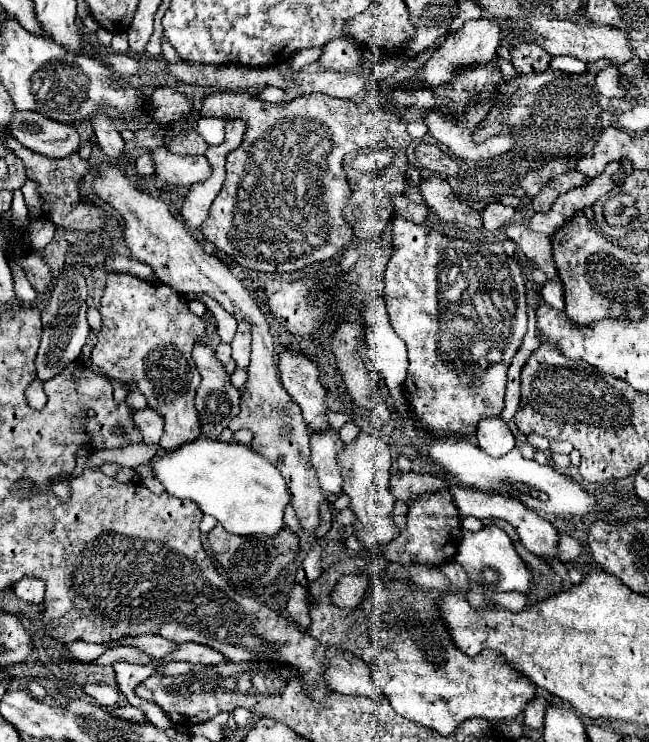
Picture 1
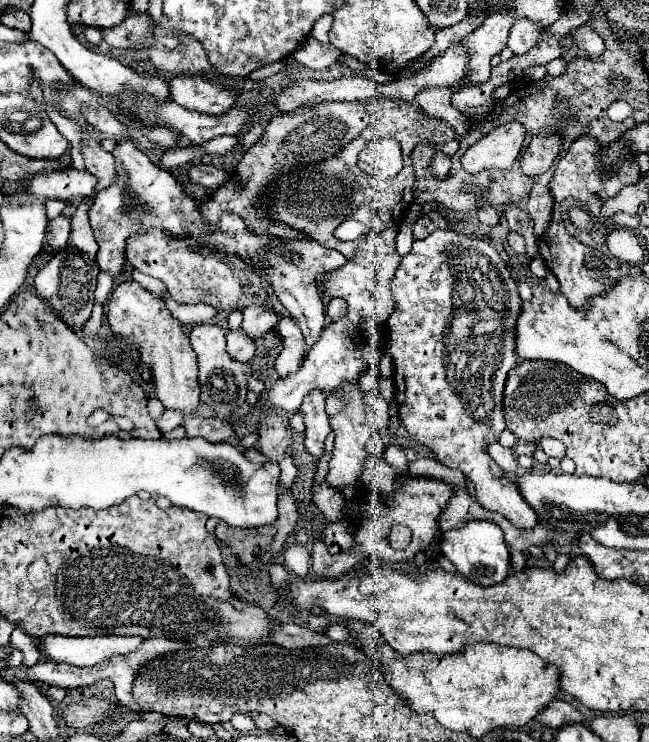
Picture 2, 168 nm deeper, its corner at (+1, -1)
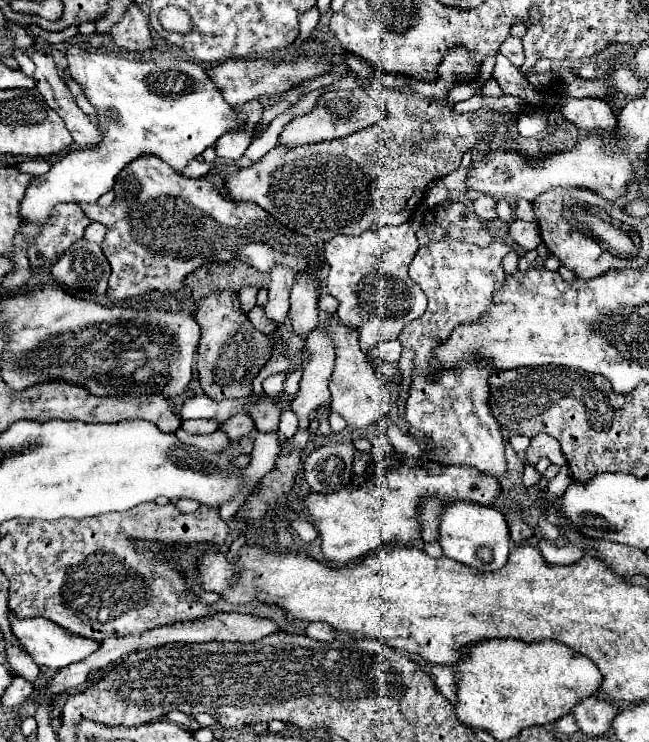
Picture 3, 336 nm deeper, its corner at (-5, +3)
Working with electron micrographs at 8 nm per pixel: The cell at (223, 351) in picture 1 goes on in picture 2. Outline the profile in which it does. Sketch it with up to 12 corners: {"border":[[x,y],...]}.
{"border":[[238,328],[228,332],[228,354],[240,362],[252,360],[256,340]]}

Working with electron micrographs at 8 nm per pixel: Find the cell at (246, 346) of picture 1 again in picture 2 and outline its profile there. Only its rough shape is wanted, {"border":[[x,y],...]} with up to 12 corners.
{"border":[[262,306],[244,308],[242,330],[252,338],[270,332],[280,318]]}

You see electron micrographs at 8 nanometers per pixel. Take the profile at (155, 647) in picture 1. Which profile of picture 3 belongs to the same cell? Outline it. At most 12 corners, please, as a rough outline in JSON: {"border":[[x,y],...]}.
{"border":[[10,618],[38,666],[60,670],[100,648],[46,620]]}

